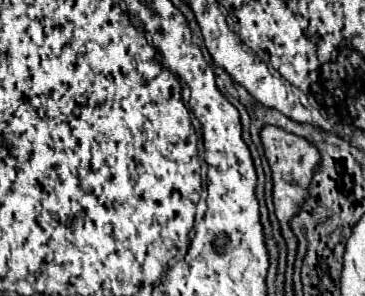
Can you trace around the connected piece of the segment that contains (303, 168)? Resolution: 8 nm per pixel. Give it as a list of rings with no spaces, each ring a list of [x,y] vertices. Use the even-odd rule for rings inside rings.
[[[275,126],[261,128],[261,142],[265,148],[265,158],[271,168],[275,214],[277,214],[279,224],[283,224],[283,236],[287,240],[291,240],[285,226],[289,224],[291,216],[299,210],[301,200],[307,198],[307,186],[309,186],[313,170],[319,162],[319,150],[315,150],[315,146],[311,142],[307,142],[305,138],[295,136],[291,132],[285,132],[283,128],[275,128]]]

